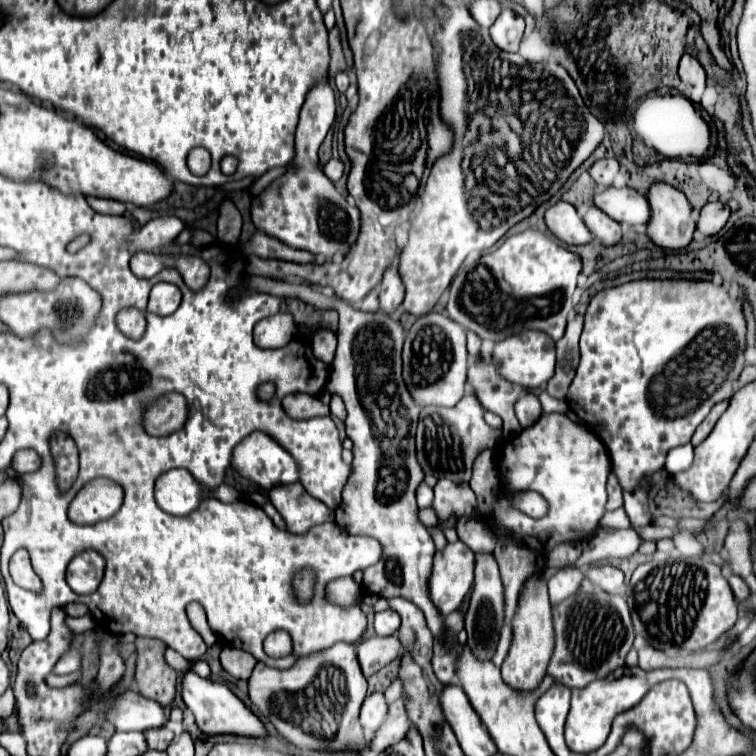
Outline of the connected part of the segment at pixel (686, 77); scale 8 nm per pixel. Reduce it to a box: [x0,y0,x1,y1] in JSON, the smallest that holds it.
[680,53,706,101]

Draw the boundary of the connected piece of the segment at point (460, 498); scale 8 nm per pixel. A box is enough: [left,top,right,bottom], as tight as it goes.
[432,479,476,525]

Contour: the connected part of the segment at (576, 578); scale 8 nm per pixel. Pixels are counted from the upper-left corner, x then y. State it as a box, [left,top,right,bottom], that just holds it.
[548,565,584,603]

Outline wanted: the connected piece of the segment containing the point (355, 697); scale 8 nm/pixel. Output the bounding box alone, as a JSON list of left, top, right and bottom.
[248,643,366,753]

